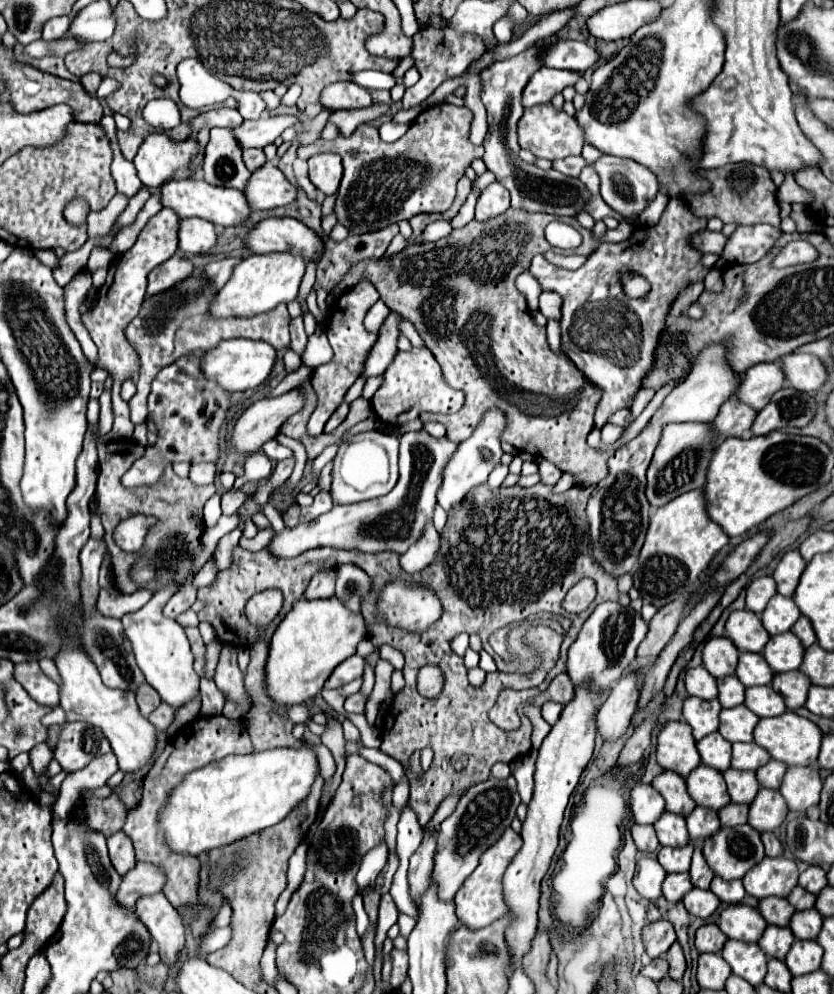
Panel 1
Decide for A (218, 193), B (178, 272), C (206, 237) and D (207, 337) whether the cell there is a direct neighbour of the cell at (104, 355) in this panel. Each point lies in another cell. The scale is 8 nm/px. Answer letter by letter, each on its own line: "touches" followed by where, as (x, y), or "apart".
A: touches (173, 211)
B: touches (155, 268)
C: touches (177, 236)
D: touches (128, 341)

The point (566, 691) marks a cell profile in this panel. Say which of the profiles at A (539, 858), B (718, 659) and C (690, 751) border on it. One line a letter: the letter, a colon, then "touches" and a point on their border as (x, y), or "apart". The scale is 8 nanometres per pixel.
A: touches (571, 698)
B: apart
C: apart

